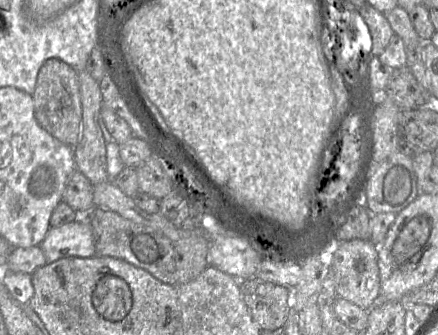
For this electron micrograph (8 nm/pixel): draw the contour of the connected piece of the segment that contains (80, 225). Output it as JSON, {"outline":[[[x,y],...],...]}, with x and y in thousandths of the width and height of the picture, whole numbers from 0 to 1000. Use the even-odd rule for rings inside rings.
{"outline":[[[189,645],[139,675],[114,678],[89,734],[107,785],[153,767],[221,761],[210,675]]]}

